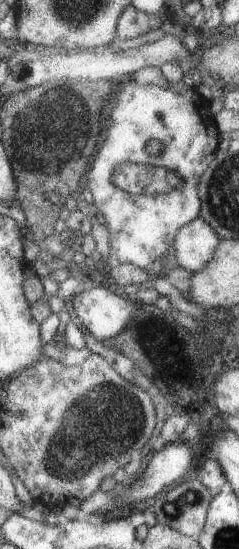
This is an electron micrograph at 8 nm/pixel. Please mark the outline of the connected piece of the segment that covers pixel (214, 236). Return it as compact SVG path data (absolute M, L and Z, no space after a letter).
M198 217L185 224L175 238L173 257L175 264L192 272L204 270L223 242L223 237L205 218Z

